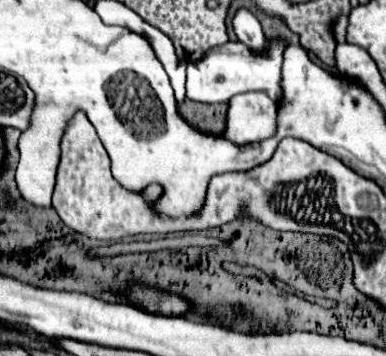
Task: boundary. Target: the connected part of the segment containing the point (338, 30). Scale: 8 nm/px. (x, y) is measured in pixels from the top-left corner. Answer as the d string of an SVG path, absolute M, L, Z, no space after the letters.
M340 16L338 20L335 20L332 30L338 44L346 42L347 28L348 18L346 18L346 16Z

